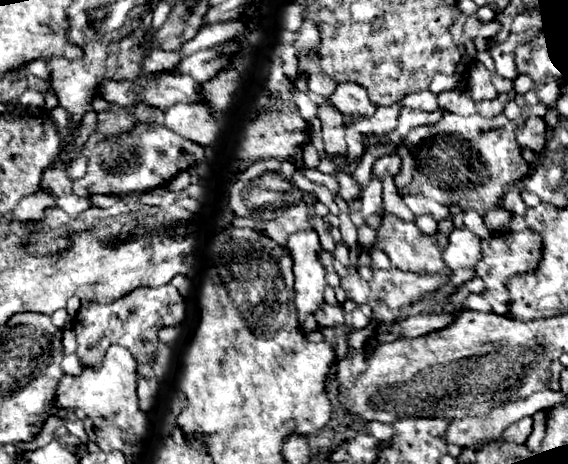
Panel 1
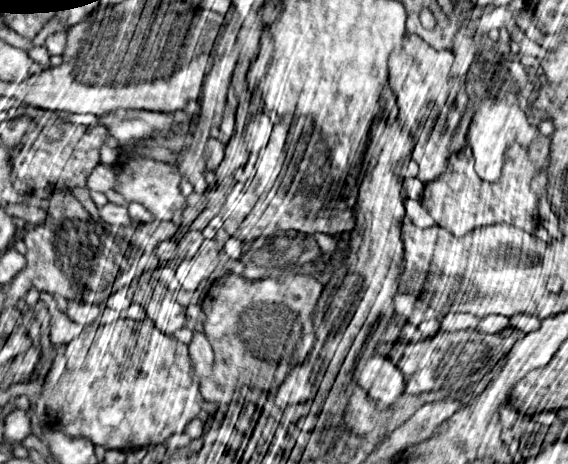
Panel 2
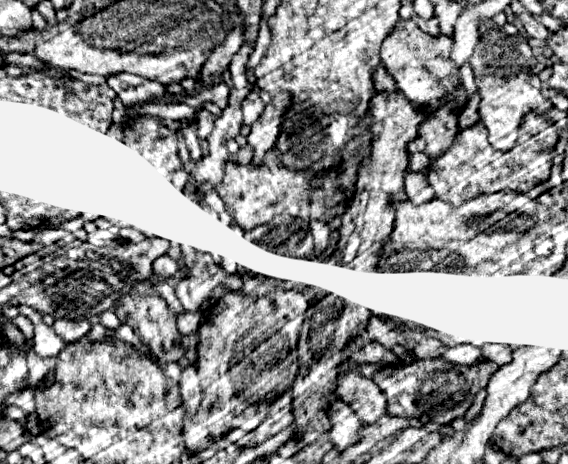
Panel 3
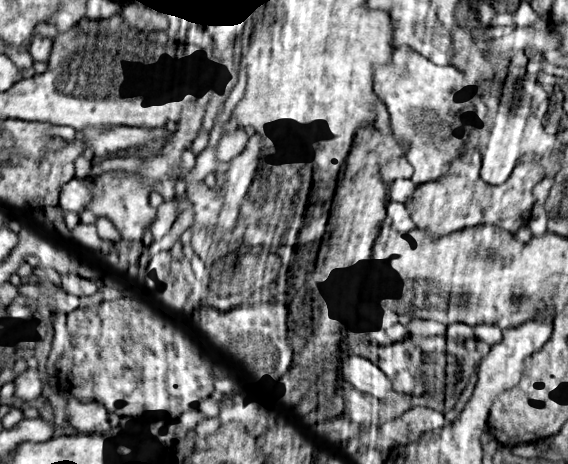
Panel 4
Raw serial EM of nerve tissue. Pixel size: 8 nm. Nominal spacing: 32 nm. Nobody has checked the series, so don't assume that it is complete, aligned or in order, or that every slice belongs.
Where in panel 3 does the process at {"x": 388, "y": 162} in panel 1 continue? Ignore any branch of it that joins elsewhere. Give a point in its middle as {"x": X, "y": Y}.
{"x": 165, "y": 266}

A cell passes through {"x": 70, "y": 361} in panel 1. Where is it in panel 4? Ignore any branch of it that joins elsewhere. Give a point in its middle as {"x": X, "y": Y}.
{"x": 550, "y": 163}

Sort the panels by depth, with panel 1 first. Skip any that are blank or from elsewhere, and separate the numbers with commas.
1, 4, 2, 3

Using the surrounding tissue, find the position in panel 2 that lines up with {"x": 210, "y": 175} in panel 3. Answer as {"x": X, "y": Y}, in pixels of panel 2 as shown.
{"x": 213, "y": 204}

